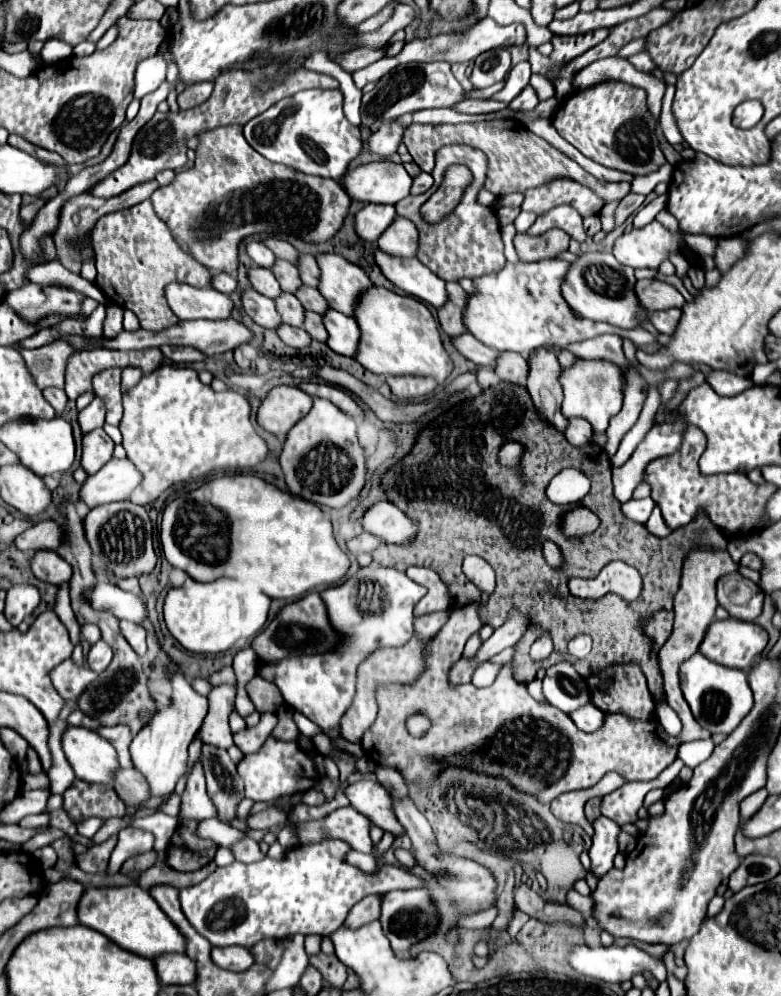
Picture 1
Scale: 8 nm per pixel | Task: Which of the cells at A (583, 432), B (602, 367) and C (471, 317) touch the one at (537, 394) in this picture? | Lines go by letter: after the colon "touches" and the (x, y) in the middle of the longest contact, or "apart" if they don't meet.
A: touches (567, 427)
B: touches (562, 393)
C: touches (537, 349)

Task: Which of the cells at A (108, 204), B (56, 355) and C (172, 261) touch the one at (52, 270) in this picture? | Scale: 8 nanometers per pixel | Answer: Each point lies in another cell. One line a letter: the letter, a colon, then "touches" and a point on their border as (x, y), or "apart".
A: touches (66, 267)
B: apart
C: touches (100, 291)

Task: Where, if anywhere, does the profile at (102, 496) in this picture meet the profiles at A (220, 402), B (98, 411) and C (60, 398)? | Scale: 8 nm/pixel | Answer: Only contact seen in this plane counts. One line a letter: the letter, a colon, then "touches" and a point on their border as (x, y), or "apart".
A: touches (138, 471)
B: apart
C: apart

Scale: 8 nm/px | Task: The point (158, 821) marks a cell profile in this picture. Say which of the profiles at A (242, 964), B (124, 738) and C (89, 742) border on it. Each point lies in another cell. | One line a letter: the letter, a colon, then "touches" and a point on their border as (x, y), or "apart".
A: apart
B: apart
C: apart

